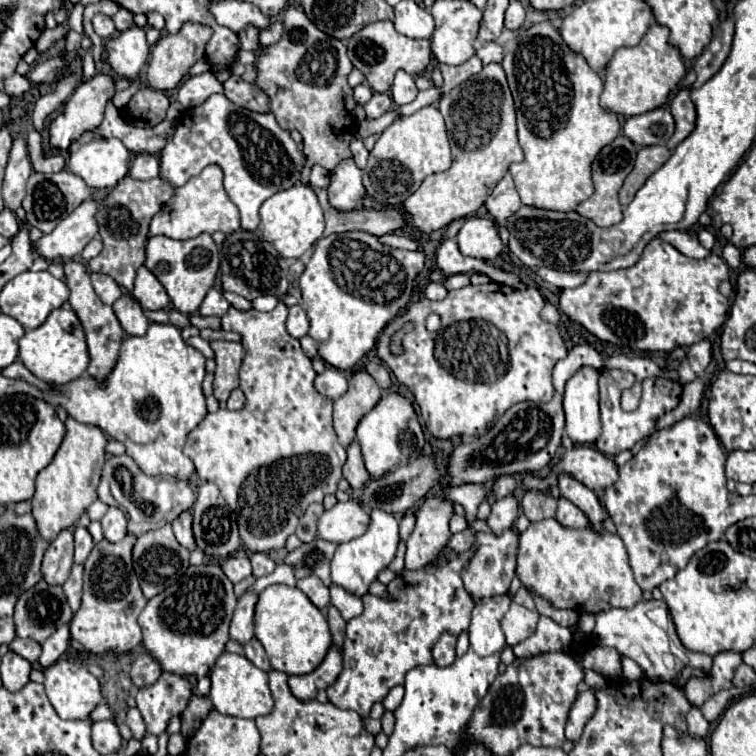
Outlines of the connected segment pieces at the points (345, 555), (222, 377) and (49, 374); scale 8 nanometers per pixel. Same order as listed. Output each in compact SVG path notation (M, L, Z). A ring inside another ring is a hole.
M375 509L369 513L369 517L371 517L371 523L369 523L367 531L357 539L341 543L331 561L333 583L341 585L343 589L347 589L349 593L353 593L357 597L363 597L369 589L369 583L373 583L377 579L377 573L393 561L397 543L399 543L399 523L391 513Z
M211 341L211 347L215 351L215 379L213 379L213 393L217 401L225 403L229 399L229 393L239 387L239 367L243 361L243 345L233 341Z
M53 309L47 317L47 321L27 331L19 339L19 359L21 363L39 379L55 385L65 385L77 377L81 377L89 365L89 351L85 343L83 325L79 323L79 317L73 309Z

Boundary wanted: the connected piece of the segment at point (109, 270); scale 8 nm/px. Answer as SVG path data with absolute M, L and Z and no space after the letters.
M131 175L121 179L99 203L99 211L95 215L99 225L99 235L103 241L103 251L89 261L91 271L105 273L113 277L121 287L131 291L135 273L139 265L145 263L145 243L151 217L163 207L165 201L173 195L173 187L161 177L151 181L137 181Z

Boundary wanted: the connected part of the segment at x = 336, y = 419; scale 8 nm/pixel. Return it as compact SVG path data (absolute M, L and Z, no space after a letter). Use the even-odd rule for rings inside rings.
M357 371L349 381L349 391L333 401L333 427L343 447L349 447L355 439L357 423L377 405L379 399L381 389L375 379L365 371Z

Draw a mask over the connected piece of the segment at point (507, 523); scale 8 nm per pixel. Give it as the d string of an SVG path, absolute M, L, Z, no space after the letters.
M511 495L493 503L493 511L487 517L487 525L491 527L493 535L501 535L505 529L513 527L517 515L519 515L519 503L515 495Z

